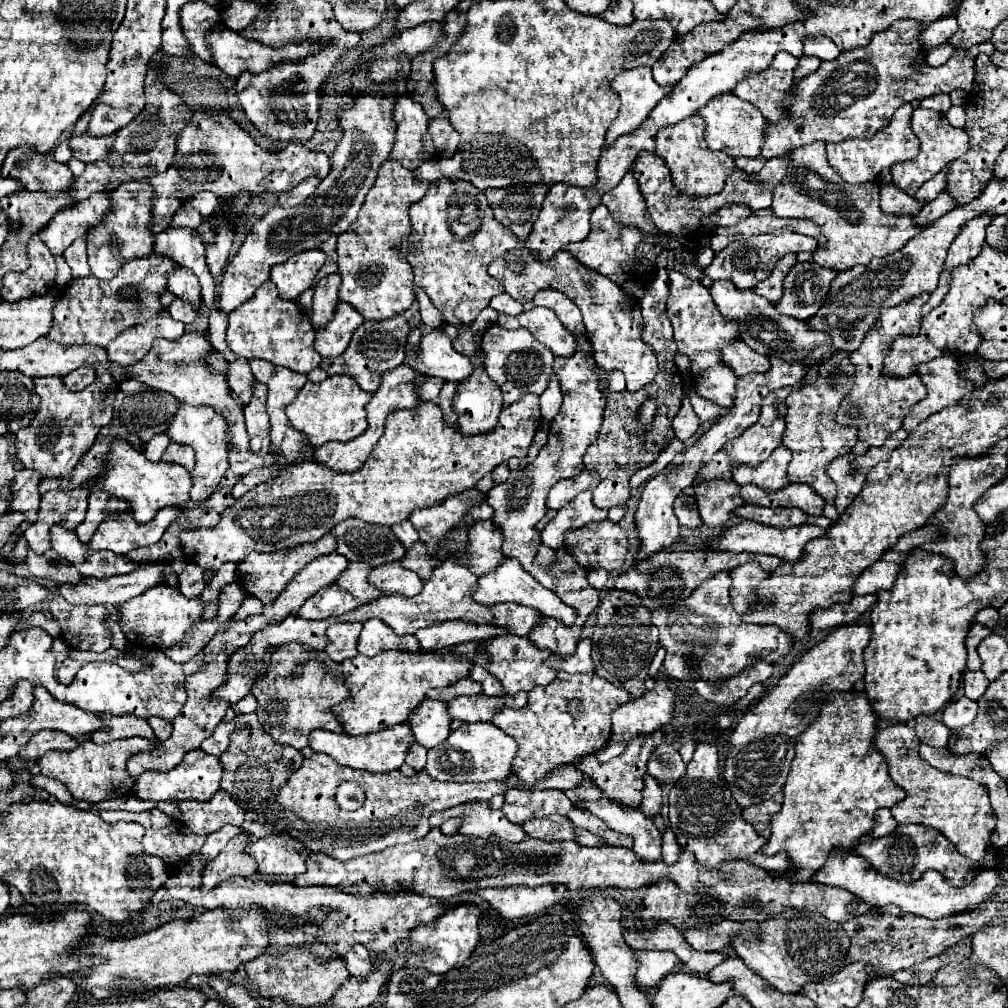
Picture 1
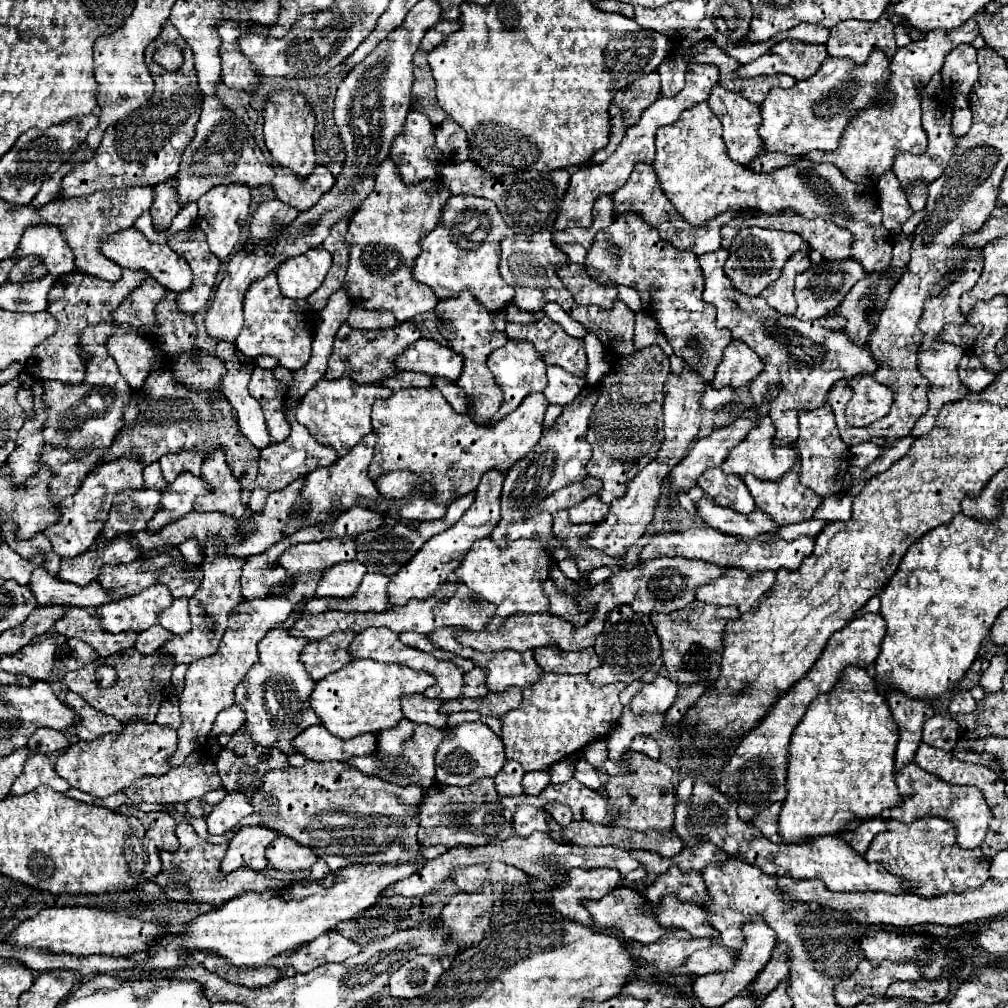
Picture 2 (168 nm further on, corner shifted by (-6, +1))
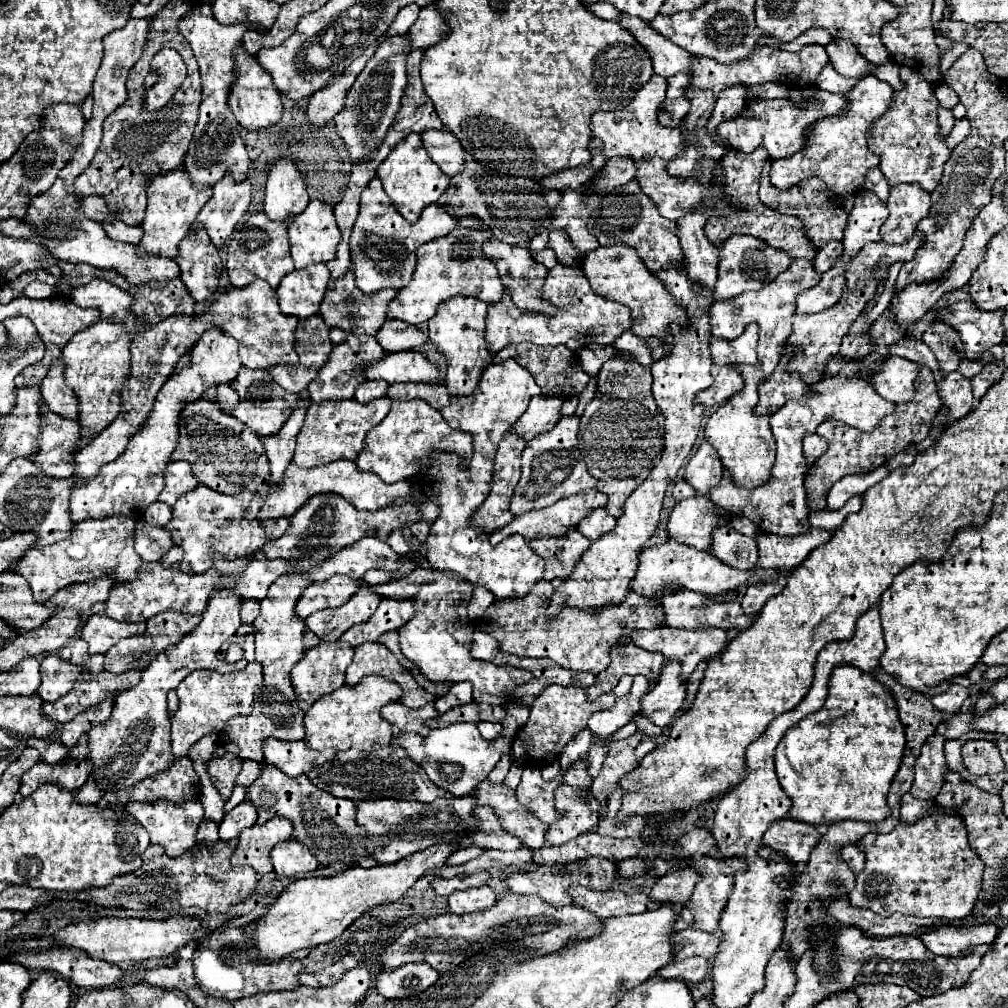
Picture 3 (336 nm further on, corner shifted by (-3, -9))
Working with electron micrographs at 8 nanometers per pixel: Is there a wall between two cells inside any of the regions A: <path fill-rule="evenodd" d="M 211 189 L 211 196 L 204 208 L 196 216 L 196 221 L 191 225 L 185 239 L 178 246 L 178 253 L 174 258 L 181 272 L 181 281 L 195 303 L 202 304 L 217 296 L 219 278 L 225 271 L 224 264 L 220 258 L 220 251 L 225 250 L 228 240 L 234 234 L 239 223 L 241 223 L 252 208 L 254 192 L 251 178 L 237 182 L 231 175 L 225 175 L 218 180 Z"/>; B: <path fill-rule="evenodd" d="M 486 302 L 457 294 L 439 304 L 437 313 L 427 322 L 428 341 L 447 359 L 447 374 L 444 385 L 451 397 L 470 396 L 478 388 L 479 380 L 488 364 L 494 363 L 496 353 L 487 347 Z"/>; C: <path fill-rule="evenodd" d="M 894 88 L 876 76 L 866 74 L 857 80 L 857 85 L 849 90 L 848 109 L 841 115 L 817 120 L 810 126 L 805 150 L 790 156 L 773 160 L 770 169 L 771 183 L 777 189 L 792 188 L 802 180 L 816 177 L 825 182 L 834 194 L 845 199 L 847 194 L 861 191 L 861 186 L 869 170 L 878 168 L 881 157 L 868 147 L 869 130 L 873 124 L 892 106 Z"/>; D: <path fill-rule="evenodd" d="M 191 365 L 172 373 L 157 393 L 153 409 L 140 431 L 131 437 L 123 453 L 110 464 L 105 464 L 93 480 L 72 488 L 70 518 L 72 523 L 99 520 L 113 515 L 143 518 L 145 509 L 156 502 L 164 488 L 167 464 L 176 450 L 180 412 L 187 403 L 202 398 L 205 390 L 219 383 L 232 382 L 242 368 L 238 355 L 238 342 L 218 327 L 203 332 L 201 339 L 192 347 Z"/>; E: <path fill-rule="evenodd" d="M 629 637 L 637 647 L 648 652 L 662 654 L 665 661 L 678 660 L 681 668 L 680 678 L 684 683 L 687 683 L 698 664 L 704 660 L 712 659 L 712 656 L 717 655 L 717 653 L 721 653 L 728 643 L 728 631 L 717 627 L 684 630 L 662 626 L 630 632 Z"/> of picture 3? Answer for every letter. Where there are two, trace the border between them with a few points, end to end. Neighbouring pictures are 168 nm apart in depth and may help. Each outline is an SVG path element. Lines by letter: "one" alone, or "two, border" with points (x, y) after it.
A: two, border (196, 221), (204, 227), (212, 245), (219, 251)
B: one
C: one
D: one
E: one

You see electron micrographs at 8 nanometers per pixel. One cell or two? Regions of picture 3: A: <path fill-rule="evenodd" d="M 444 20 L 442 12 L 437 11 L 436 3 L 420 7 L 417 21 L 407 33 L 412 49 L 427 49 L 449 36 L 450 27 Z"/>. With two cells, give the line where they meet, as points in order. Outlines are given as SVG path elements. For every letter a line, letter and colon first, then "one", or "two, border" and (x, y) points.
A: one

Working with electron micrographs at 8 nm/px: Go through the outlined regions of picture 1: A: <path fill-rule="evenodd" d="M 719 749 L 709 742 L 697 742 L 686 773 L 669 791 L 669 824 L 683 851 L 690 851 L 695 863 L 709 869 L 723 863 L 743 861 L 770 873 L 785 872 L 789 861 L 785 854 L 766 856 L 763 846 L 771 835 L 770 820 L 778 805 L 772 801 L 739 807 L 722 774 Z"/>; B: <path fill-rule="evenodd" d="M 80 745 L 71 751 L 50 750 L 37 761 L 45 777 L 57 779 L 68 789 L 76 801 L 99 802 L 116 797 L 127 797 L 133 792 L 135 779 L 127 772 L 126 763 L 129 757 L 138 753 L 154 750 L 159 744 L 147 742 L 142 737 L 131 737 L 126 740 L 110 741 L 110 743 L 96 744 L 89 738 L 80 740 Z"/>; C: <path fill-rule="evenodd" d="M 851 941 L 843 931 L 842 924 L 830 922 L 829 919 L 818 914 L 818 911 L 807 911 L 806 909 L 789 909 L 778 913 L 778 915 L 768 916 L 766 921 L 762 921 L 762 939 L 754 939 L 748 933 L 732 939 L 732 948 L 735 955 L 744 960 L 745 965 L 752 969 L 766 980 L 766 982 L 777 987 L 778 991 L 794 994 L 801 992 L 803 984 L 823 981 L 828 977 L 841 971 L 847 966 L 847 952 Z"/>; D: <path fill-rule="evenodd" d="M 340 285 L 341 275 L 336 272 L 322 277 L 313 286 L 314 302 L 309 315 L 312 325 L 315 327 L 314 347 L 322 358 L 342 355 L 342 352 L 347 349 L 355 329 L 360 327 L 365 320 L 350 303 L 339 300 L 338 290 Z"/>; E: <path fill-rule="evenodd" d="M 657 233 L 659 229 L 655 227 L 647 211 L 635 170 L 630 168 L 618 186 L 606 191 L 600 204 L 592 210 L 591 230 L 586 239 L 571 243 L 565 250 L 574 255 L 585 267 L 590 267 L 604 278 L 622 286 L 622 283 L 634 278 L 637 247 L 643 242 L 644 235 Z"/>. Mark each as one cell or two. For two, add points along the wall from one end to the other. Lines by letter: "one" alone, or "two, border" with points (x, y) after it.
A: two, border (743, 808), (741, 814), (759, 834), (766, 838)
B: one
C: one
D: two, border (339, 300), (335, 304), (330, 318), (315, 328)
E: two, border (601, 201), (618, 222), (635, 226), (643, 235)

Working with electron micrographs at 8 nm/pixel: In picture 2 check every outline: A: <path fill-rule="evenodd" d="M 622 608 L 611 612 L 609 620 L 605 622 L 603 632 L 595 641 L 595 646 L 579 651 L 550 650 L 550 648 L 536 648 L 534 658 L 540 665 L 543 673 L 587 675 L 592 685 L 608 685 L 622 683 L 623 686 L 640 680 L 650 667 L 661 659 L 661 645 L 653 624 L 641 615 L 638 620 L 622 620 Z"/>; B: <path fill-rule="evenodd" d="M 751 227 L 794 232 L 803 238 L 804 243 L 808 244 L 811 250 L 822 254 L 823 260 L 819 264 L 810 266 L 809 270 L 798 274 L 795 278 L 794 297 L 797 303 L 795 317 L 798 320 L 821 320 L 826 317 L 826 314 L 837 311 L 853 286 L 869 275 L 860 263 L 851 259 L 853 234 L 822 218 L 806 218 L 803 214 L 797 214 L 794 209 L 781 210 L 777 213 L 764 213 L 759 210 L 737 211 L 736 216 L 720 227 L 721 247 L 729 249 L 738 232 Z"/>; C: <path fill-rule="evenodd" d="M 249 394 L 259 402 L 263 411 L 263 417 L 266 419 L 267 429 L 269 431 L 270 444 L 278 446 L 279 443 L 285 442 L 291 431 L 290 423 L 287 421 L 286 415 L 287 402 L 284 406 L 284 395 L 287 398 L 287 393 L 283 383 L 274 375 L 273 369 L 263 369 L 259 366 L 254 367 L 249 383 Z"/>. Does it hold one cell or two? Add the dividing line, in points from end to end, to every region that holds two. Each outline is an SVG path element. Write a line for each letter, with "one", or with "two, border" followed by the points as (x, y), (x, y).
A: two, border (593, 646), (600, 664), (587, 675)
B: two, border (823, 259), (837, 260), (850, 259)
C: one

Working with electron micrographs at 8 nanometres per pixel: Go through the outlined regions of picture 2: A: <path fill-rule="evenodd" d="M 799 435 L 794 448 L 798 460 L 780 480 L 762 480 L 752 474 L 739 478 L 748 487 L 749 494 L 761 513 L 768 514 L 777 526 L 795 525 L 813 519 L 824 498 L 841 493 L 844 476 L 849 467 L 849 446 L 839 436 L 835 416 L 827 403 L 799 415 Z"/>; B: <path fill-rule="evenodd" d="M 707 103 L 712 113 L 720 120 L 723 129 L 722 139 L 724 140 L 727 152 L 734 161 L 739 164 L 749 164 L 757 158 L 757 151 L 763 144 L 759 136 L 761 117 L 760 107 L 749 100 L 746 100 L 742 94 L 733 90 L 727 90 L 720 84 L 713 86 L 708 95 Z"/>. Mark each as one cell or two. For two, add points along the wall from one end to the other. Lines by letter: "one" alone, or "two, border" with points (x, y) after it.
A: two, border (798, 459), (800, 463), (799, 479), (823, 498)
B: one

